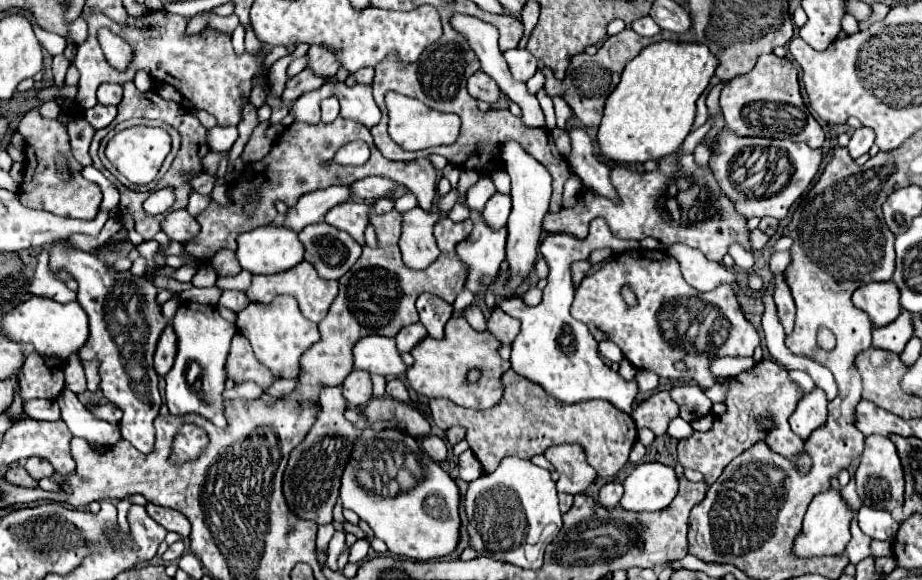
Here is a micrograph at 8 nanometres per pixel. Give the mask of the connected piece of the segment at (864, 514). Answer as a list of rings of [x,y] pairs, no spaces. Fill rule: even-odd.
[[[863,506],[857,512],[857,522],[859,522],[859,528],[875,540],[895,538],[899,530],[899,522],[887,510],[873,510],[869,506]]]

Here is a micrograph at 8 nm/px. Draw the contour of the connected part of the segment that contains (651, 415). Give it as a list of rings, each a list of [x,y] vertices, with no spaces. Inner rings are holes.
[[[657,392],[643,400],[631,414],[637,428],[651,428],[655,436],[663,436],[673,418],[679,416],[679,406],[673,402],[669,392]]]

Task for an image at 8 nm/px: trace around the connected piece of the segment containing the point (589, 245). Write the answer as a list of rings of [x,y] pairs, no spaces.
[[[595,218],[585,240],[571,238],[567,234],[547,234],[541,242],[541,254],[549,264],[549,284],[543,290],[543,302],[537,306],[525,306],[519,298],[503,298],[499,308],[509,316],[521,320],[521,332],[513,342],[511,364],[513,370],[537,384],[541,384],[551,396],[575,404],[589,398],[609,400],[619,410],[631,414],[633,402],[639,394],[635,380],[623,380],[613,372],[597,352],[597,340],[587,330],[587,326],[569,314],[573,302],[573,284],[569,278],[569,266],[577,260],[589,258],[595,248],[611,246],[615,252],[625,252],[639,248],[639,242],[627,242],[615,238],[603,218]]]

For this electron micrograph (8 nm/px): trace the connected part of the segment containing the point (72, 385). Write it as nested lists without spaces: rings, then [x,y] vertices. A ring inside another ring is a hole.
[[[71,356],[69,358],[69,364],[65,368],[65,386],[75,392],[75,394],[81,394],[87,390],[85,386],[85,372],[77,360],[77,356]]]

